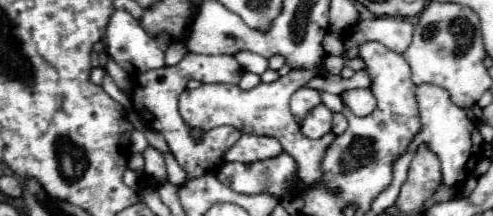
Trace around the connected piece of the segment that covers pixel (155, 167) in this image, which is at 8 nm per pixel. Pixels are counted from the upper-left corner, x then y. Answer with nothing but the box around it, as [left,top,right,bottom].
[142,147,166,183]

